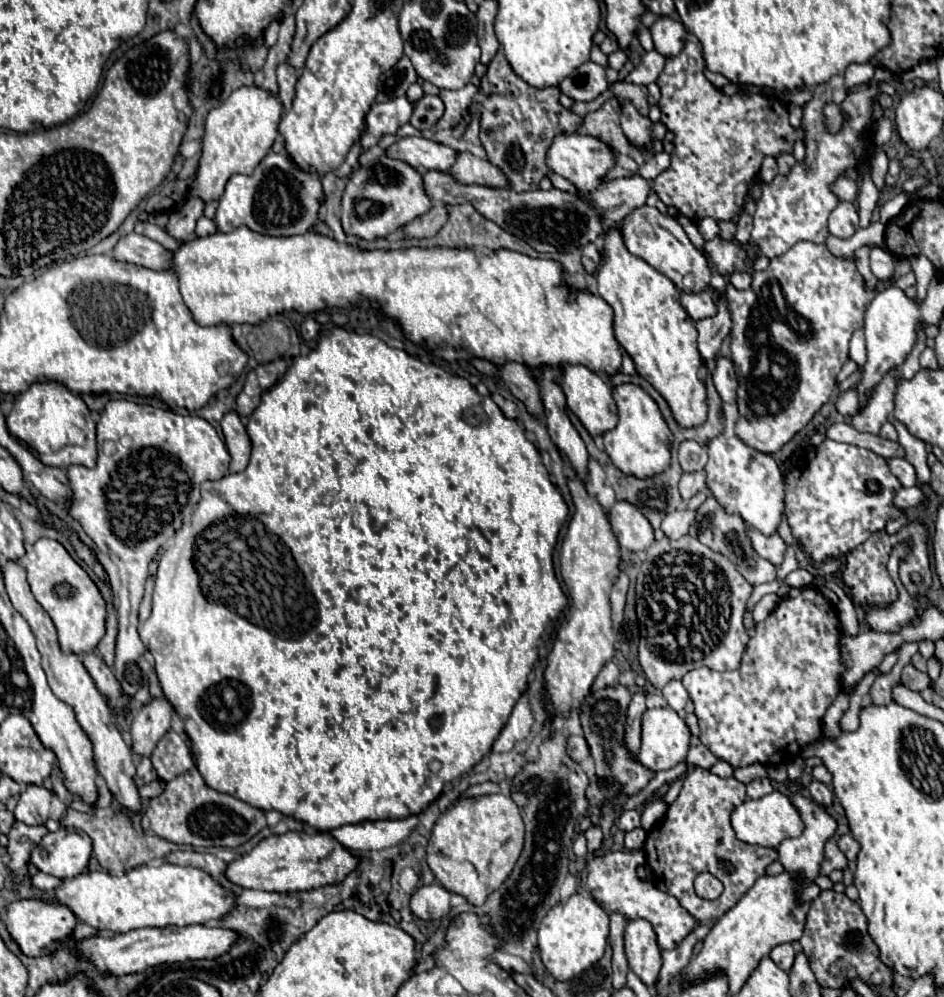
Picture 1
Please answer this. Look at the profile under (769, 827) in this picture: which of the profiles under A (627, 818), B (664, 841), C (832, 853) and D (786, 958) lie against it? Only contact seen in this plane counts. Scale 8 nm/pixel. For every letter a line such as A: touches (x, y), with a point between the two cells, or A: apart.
A: apart
B: touches (742, 840)
C: apart
D: apart

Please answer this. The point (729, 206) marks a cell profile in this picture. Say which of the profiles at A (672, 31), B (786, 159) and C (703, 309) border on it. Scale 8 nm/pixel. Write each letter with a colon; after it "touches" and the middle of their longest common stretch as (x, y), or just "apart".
A: touches (678, 53)
B: touches (783, 153)
C: apart

